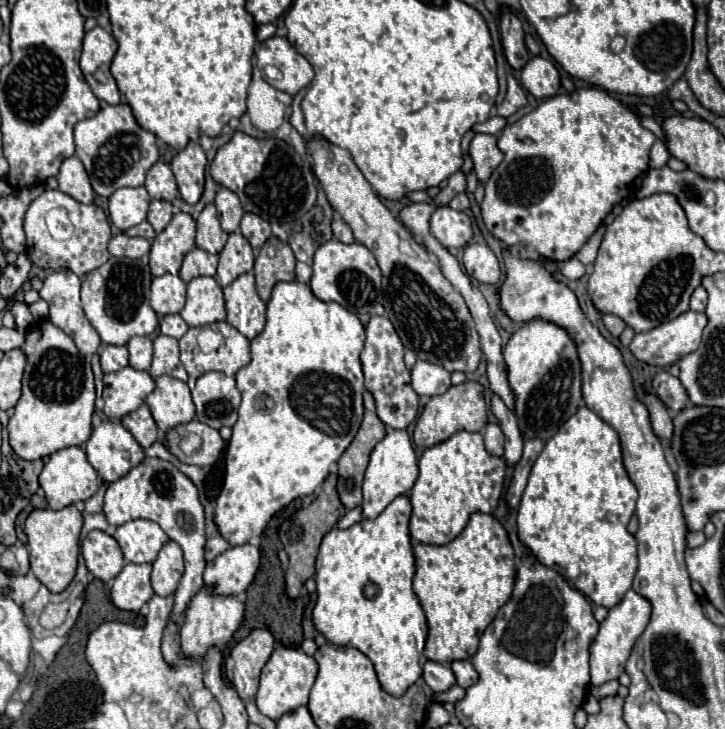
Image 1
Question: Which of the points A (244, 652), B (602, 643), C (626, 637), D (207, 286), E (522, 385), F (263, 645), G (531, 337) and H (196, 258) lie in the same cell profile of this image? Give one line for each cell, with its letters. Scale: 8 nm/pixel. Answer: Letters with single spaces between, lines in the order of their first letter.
A F
B C
D
E G
H

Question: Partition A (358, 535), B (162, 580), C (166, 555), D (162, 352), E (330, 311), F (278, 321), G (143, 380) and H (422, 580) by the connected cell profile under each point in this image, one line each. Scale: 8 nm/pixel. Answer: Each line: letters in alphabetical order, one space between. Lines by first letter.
A
B C
D
E F
G
H

